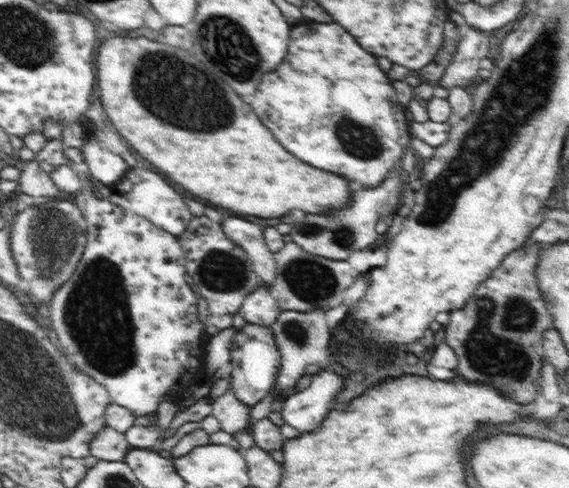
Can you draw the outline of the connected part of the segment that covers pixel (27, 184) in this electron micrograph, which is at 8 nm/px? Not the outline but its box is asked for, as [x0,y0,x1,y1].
[17,158,66,198]

